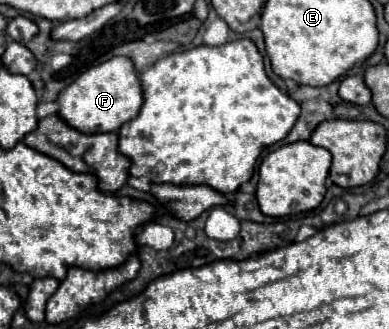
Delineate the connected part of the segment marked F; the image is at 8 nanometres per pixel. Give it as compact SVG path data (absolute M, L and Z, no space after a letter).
M125 55L113 57L81 73L65 91L59 93L59 115L81 133L109 133L135 119L143 105L143 87L135 65Z

